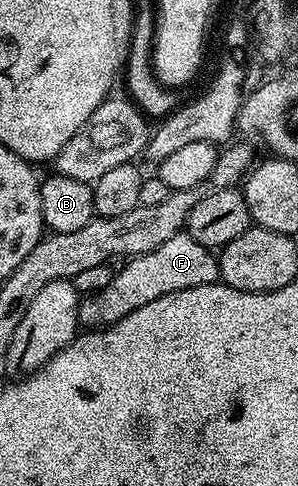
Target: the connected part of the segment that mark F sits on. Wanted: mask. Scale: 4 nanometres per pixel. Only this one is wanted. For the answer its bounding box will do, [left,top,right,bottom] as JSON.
[78,230,220,330]

